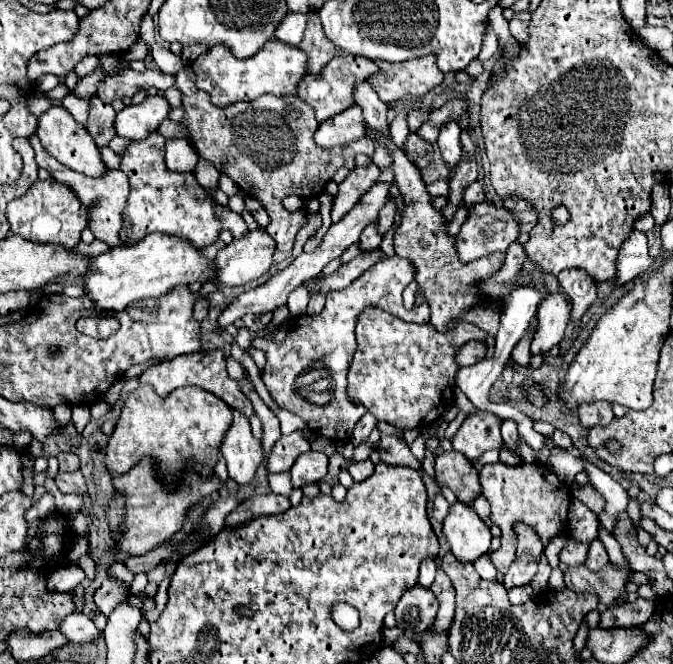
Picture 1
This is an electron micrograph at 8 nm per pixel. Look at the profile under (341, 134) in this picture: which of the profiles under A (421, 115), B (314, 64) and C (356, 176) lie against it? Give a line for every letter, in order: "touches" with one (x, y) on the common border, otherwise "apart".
A: apart
B: apart
C: apart

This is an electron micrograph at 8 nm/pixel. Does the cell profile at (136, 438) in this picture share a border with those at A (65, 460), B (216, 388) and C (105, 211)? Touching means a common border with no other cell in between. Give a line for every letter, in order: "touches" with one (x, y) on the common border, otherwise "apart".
A: apart
B: touches (187, 386)
C: apart

